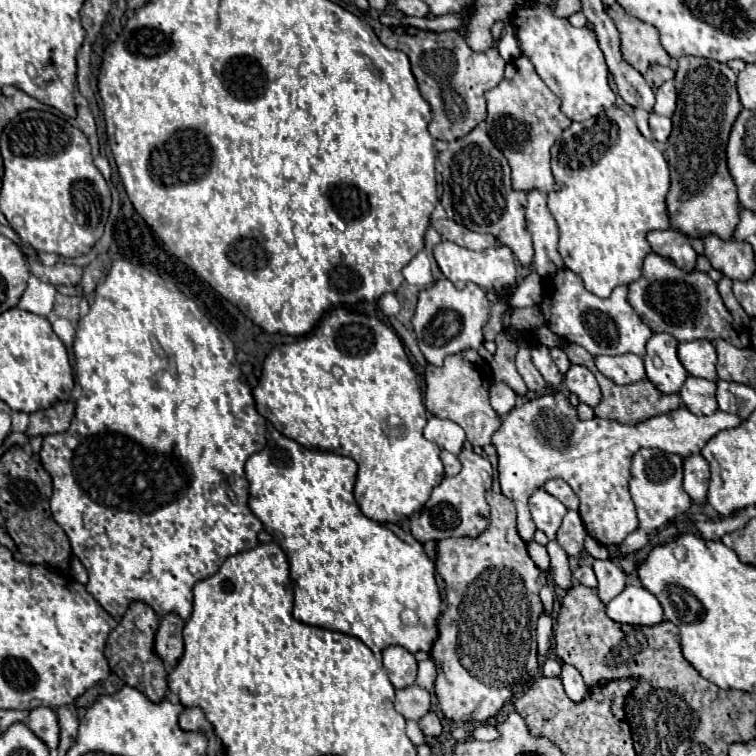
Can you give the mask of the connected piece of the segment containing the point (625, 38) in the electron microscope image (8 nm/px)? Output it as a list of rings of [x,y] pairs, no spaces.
[[[618,3],[608,7],[606,13],[620,33],[620,51],[628,65],[632,65],[640,73],[646,73],[652,63],[670,65],[670,57],[668,53],[664,53],[654,25],[648,25],[638,17],[624,13]]]

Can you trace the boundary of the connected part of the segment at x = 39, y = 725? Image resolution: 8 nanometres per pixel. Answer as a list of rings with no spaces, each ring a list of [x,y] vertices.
[[[48,707],[32,709],[26,719],[26,725],[38,739],[44,741],[44,745],[50,749],[50,753],[54,753],[58,749],[60,727],[58,727],[56,713],[52,709],[48,709]]]

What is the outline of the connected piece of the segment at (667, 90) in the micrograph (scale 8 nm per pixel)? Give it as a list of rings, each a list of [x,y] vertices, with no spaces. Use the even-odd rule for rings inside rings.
[[[666,81],[656,89],[656,105],[654,111],[664,117],[672,117],[676,109],[676,87],[674,81]]]

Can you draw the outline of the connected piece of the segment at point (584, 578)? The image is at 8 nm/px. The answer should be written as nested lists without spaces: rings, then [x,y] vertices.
[[[580,565],[576,571],[574,571],[574,579],[586,587],[596,587],[596,575],[594,575],[594,569],[588,567],[588,565]]]

